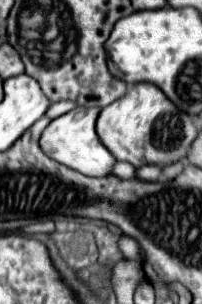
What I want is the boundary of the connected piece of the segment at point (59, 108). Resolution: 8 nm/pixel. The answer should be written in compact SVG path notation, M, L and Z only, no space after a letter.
M67 100L67 102L53 102L53 104L49 106L49 110L45 112L45 116L53 120L53 118L57 118L57 116L69 112L69 108L75 108L75 104L71 104L69 100Z

